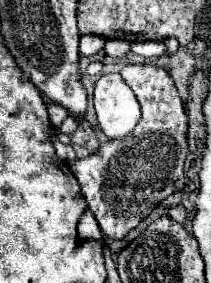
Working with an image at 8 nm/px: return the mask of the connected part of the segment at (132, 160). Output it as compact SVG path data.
M127 64L121 68L121 76L127 86L135 92L141 104L141 120L135 126L133 134L121 138L121 142L105 142L99 150L87 158L81 158L71 166L71 172L79 180L81 192L87 200L89 210L95 214L101 232L111 240L123 240L139 222L143 222L167 196L185 186L183 162L187 156L187 114L179 92L173 84L171 74L165 68L151 66L151 64Z

